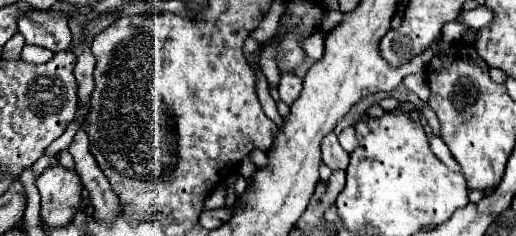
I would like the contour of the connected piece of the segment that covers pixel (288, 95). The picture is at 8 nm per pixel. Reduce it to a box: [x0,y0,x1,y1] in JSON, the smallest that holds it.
[279,73,303,105]

